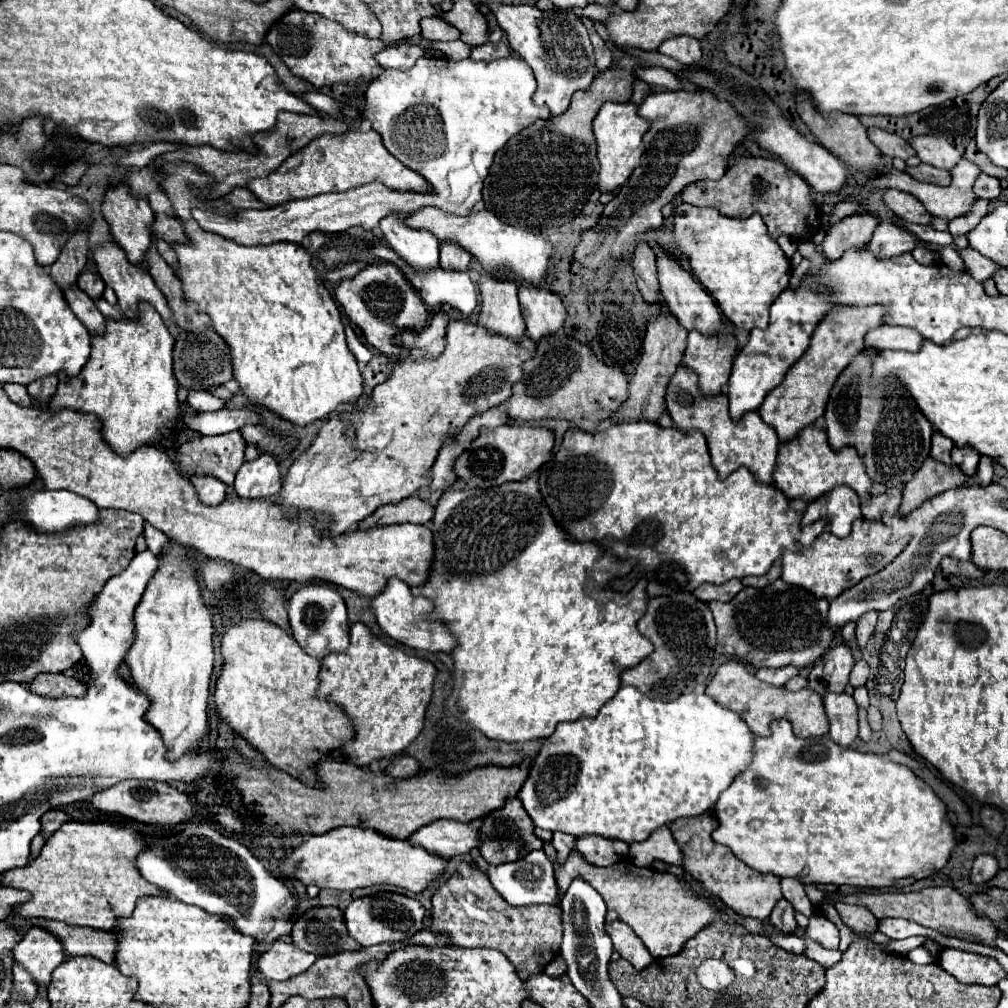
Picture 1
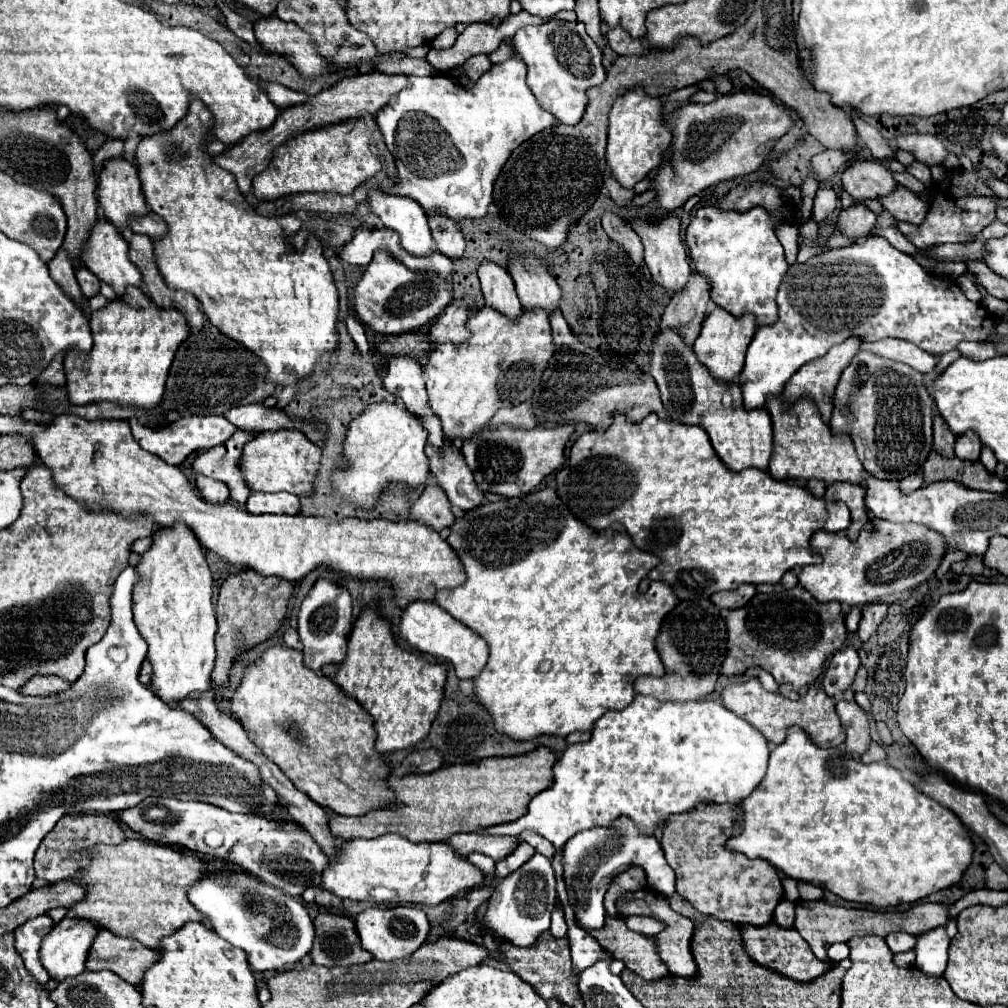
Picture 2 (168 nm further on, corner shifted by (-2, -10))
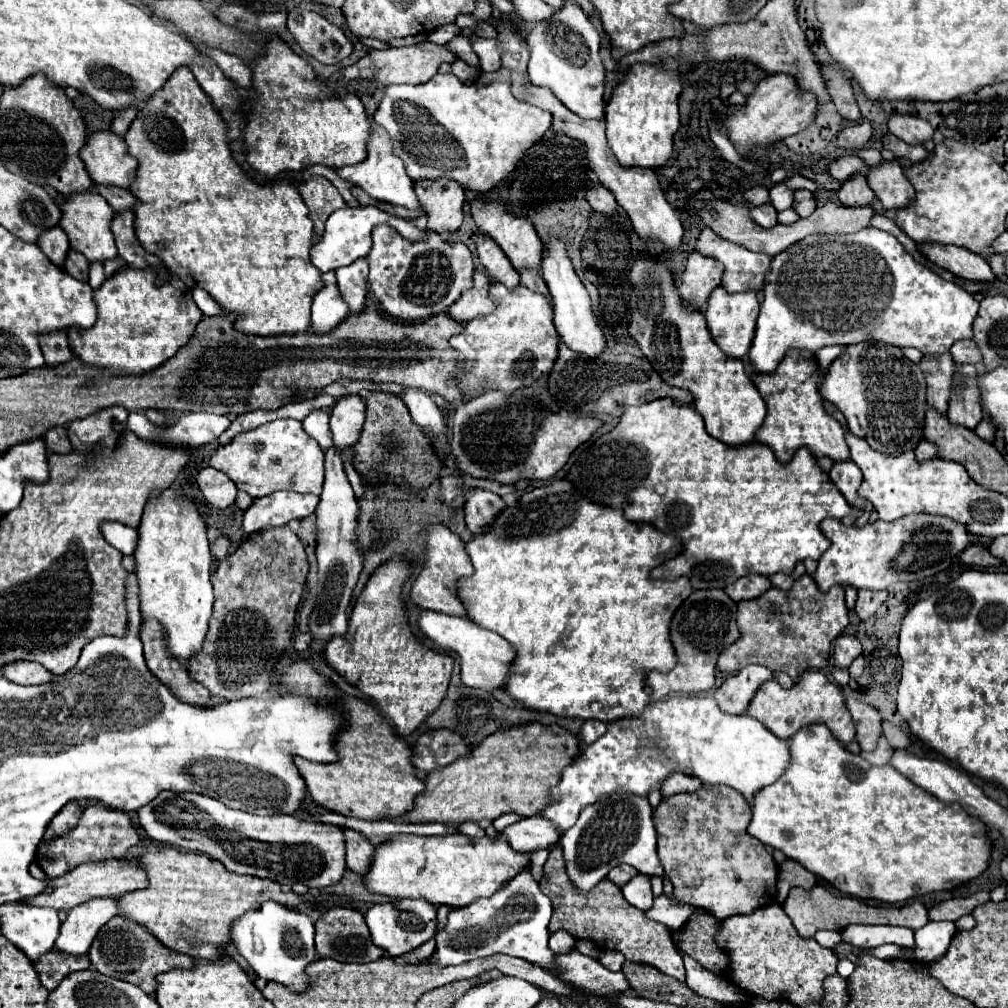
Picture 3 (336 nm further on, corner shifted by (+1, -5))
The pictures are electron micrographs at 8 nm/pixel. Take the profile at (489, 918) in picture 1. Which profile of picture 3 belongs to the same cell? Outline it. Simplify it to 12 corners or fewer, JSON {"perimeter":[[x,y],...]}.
{"perimeter":[[579,951],[557,955],[553,973],[587,995],[621,995],[631,989]]}

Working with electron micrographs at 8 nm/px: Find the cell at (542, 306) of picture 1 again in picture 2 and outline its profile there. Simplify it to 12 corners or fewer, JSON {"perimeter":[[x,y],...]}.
{"perimeter":[[536,258],[510,262],[524,310],[560,308],[562,292]]}

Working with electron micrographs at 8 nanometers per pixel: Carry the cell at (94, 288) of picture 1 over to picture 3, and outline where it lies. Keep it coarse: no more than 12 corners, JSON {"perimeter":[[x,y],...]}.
{"perimeter":[[69,249],[63,267],[71,277],[87,281],[89,263]]}

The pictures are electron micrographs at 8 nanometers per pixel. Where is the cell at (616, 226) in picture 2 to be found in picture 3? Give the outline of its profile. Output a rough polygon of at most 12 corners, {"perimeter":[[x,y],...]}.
{"perimeter":[[601,183],[587,189],[585,199],[607,217],[617,213],[615,197]]}

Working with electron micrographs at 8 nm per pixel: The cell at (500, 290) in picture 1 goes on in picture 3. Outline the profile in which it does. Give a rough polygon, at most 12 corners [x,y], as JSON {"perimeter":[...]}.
{"perimeter":[[479,235],[477,255],[491,281],[507,289],[519,273],[487,235]]}

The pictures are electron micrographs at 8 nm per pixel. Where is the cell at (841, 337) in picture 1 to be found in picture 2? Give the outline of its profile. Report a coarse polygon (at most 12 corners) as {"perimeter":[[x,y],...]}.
{"perimeter":[[862,338],[834,344],[826,356],[804,364],[782,392],[786,406],[806,396],[822,420],[842,370],[858,354]]}

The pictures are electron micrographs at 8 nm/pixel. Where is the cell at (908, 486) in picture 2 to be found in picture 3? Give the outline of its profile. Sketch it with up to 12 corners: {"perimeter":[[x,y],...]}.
{"perimeter":[[923,439],[915,449],[919,461],[937,455],[935,443]]}

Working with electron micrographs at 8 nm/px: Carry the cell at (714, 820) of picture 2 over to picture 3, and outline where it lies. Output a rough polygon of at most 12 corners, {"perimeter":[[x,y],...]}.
{"perimeter":[[731,787],[663,797],[673,895],[719,919],[777,899],[777,863]]}

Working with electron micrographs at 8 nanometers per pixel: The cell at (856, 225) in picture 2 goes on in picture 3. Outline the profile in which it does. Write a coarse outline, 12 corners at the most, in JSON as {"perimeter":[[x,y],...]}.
{"perimeter":[[853,175],[837,191],[847,207],[871,205],[873,191],[863,175]]}

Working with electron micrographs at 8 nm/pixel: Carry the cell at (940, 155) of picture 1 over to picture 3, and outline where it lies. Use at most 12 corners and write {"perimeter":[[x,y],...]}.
{"perimeter":[[891,115],[893,135],[909,145],[933,137],[933,127],[913,115]]}

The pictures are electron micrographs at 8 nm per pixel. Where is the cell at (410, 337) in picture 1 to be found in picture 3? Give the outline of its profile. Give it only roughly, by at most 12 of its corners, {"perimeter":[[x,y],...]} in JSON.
{"perimeter":[[477,269],[473,287],[449,307],[459,323],[491,313],[487,273]]}

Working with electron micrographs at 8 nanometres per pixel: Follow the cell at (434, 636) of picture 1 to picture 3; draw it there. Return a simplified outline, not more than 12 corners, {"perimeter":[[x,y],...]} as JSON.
{"perimeter":[[423,611],[421,631],[461,657],[467,687],[503,689],[515,647],[471,619]]}

